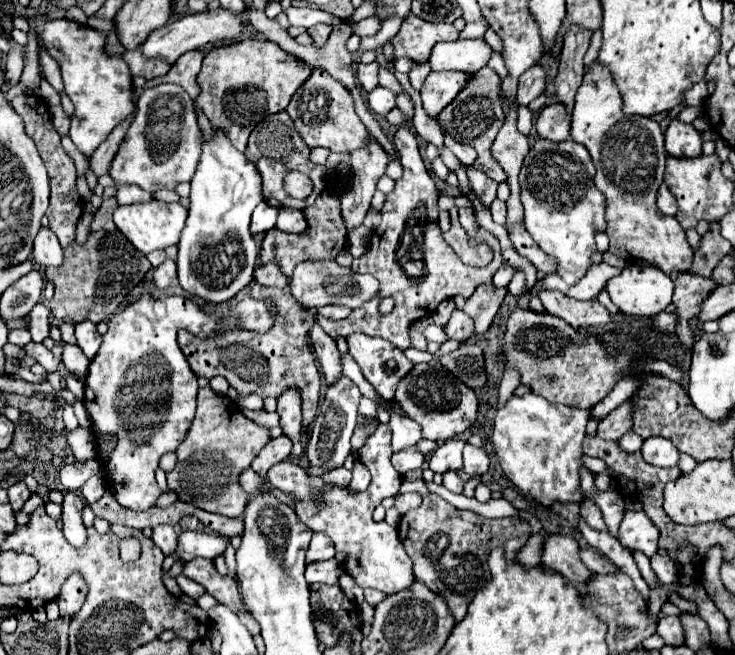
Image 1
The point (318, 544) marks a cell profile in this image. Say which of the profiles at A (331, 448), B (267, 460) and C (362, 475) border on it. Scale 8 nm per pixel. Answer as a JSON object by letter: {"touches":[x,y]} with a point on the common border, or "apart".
{"A":"apart","B":"apart","C":"apart"}

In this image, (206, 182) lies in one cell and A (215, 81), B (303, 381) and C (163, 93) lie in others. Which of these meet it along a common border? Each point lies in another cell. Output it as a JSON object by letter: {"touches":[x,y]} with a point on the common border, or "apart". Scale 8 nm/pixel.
{"A":{"touches":[229,140]},"B":{"touches":[222,302]},"C":{"touches":[198,160]}}

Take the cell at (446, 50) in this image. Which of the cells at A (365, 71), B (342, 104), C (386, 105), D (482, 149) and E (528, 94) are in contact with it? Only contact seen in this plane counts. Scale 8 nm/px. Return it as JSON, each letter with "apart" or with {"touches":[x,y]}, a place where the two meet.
{"A":"apart","B":"apart","C":"apart","D":{"touches":[478,70]},"E":"apart"}

